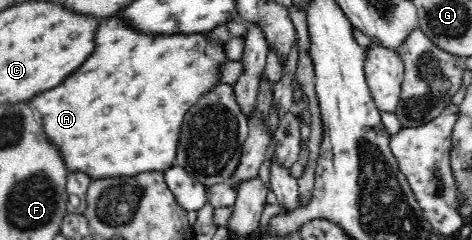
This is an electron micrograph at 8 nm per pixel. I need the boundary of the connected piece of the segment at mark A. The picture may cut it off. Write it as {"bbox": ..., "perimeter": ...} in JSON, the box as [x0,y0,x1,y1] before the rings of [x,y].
{"bbox":[28,16,226,180],"perimeter":[[[113,16],[101,19],[94,34],[94,52],[54,90],[28,100],[38,110],[44,134],[60,146],[68,172],[84,172],[92,180],[131,177],[173,166],[178,134],[188,108],[212,86],[218,85],[218,68],[226,62],[223,45],[208,41],[206,34],[146,35],[134,31],[126,21]]]}

